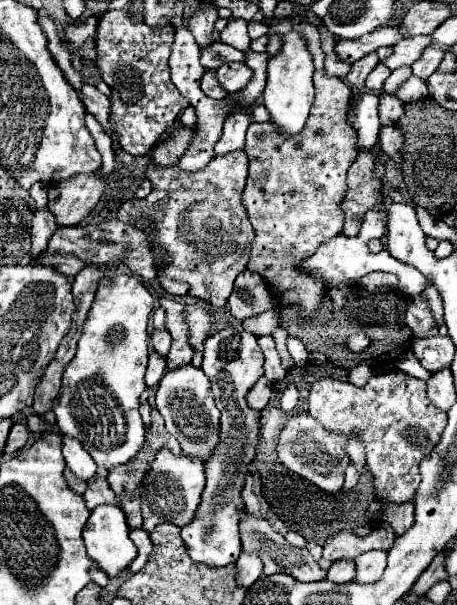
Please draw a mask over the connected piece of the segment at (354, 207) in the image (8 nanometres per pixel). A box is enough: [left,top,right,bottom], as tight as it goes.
[340,150,382,236]

